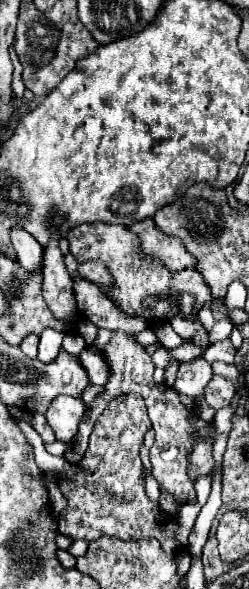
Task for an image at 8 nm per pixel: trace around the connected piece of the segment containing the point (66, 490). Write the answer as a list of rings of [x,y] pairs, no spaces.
[[[124,393],[108,403],[94,425],[88,451],[76,463],[82,471],[74,477],[60,477],[60,489],[68,501],[58,519],[60,535],[84,541],[94,541],[100,535],[124,541],[158,539],[164,551],[182,551],[174,539],[178,521],[162,511],[156,501],[150,501],[144,491],[144,469],[138,449],[144,443],[144,433],[150,427],[144,399],[138,393]]]

